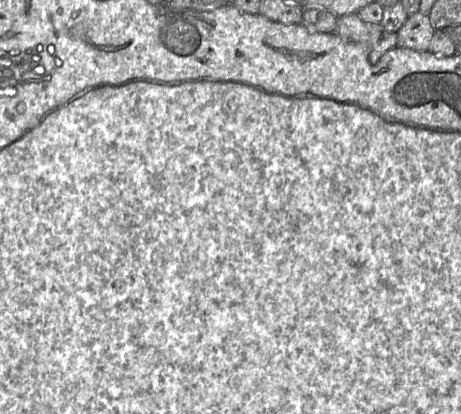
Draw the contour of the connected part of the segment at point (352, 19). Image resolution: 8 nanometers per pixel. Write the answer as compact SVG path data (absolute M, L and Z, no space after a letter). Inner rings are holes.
M357 12L338 17L335 33L345 40L367 44L371 64L397 46L396 33L386 31L380 23L363 21Z

